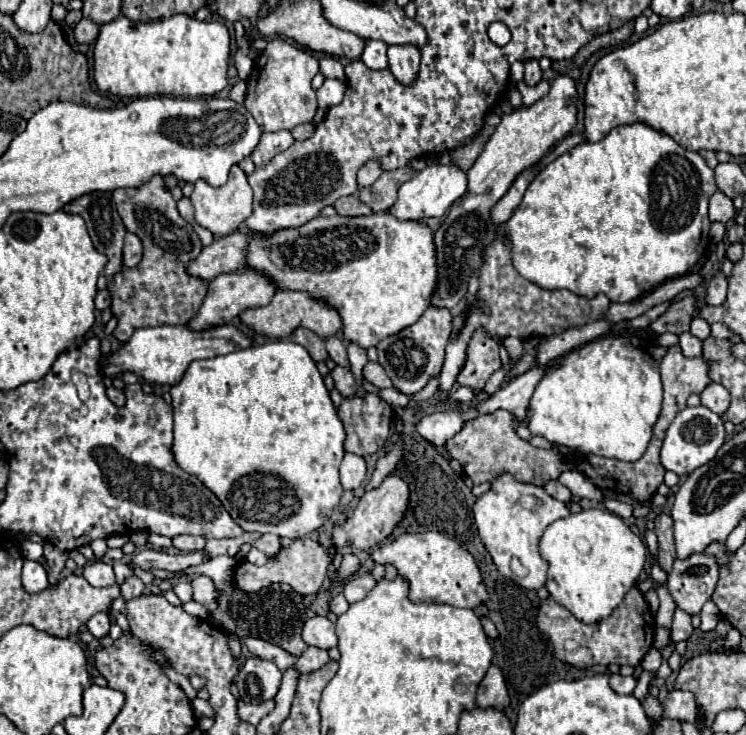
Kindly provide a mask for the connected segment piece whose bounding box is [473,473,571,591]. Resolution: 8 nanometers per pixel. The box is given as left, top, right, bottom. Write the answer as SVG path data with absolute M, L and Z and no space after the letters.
M503 473L493 481L491 489L477 499L473 513L479 537L491 553L497 569L525 589L541 589L547 581L547 561L539 553L539 539L547 525L571 513L569 507L547 495L543 487L517 483L509 473Z

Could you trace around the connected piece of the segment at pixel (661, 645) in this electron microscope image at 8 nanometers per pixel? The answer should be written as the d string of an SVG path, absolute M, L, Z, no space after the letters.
M657 627L657 631L655 631L655 639L653 639L653 647L659 649L659 651L663 651L669 643L671 643L671 639L669 639L669 631L667 631L665 627Z

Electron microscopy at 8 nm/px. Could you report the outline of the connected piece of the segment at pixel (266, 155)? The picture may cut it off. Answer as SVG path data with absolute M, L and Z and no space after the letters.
M263 131L261 139L259 139L259 147L255 147L255 151L251 153L251 159L257 167L265 165L269 159L273 159L277 153L289 149L293 145L293 137L291 131Z

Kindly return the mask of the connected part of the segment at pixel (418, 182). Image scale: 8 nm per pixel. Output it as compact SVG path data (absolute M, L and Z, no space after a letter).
M427 165L419 175L409 179L399 187L397 201L389 207L389 213L399 221L421 221L429 217L443 217L453 201L457 201L467 191L467 175L455 165Z

